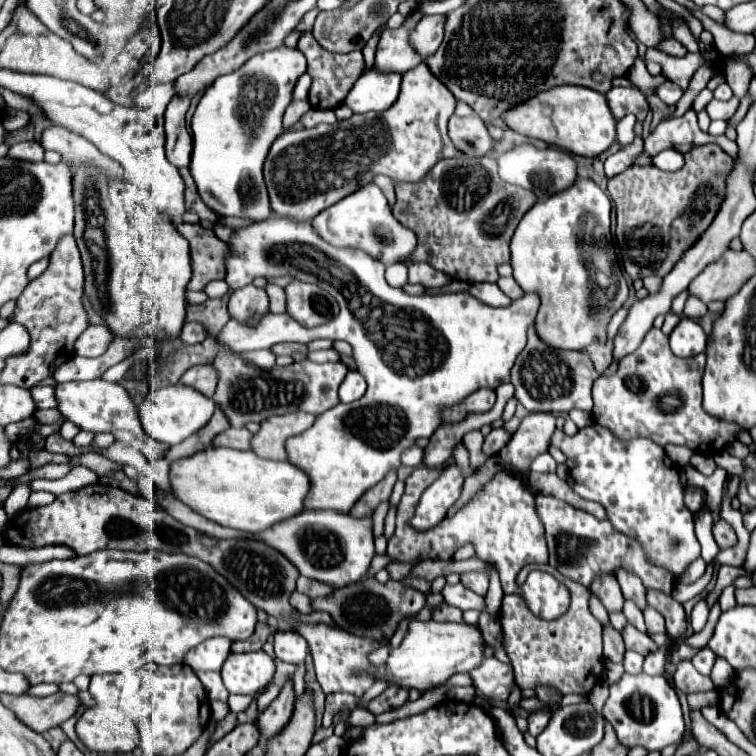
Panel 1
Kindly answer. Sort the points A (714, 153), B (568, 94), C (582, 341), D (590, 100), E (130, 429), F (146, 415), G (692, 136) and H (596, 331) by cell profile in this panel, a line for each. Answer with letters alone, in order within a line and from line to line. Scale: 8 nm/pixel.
A
B D
C H
E
F
G

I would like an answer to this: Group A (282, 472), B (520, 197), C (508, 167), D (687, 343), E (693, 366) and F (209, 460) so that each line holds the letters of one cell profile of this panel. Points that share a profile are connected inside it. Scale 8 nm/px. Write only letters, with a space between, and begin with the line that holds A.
A F
B
C
D
E

